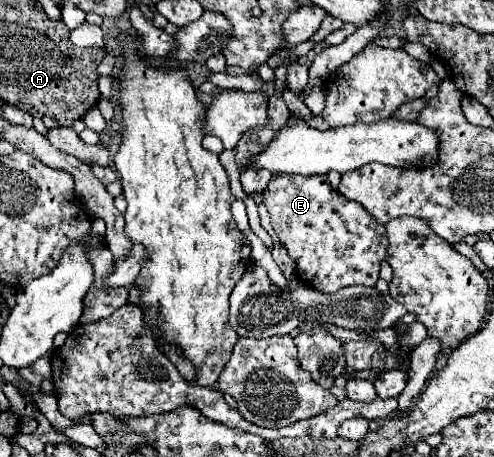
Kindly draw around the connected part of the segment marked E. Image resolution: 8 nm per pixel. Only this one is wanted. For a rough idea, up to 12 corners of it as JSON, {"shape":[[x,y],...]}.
{"shape":[[322,174],[264,190],[298,276],[376,286],[386,228]]}

